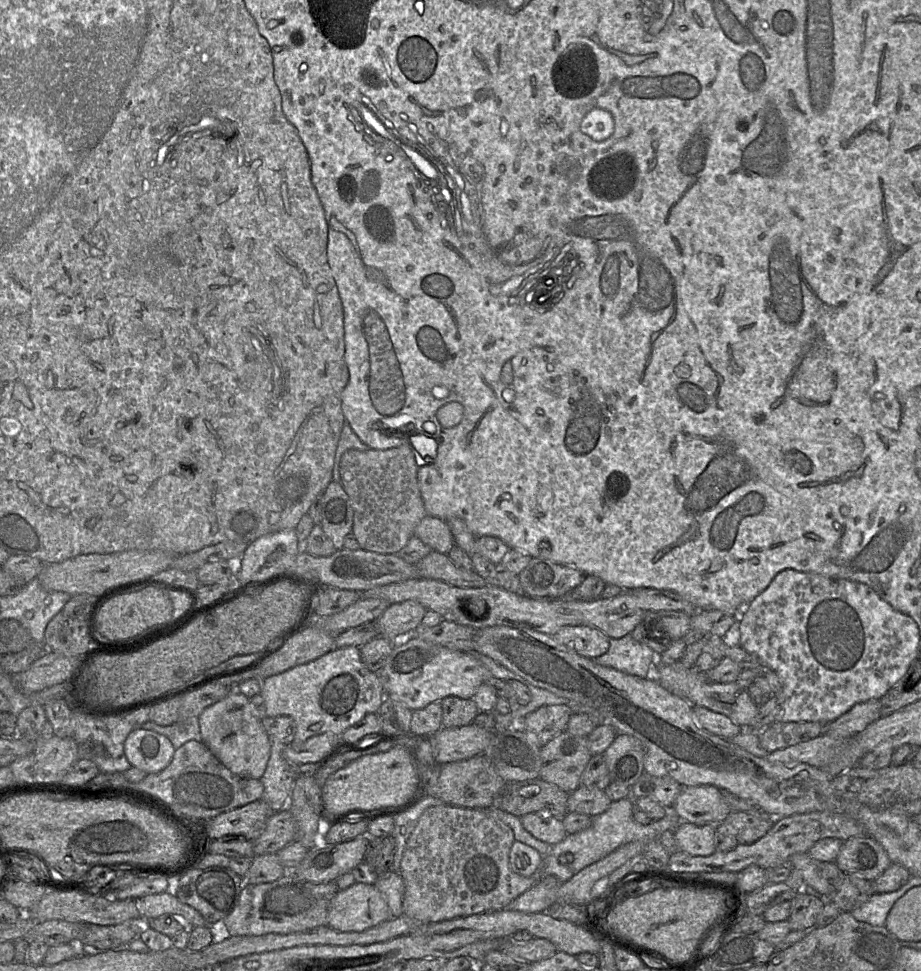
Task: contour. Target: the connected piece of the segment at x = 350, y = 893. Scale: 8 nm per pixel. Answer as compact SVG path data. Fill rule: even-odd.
M355 882L331 900L327 925L342 932L362 932L388 919L388 904L376 886Z

